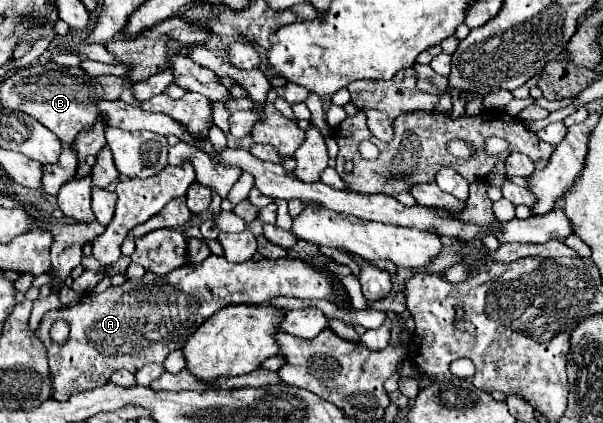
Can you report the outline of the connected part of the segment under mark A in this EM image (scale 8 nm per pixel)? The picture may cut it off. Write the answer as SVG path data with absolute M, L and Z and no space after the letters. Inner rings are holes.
M212 254L212 256L208 256L202 264L184 264L184 266L180 266L180 268L176 268L176 270L174 270L172 274L168 274L166 278L158 278L156 274L146 272L140 280L126 280L122 286L110 286L110 288L106 288L106 290L104 290L102 294L98 294L98 296L86 294L78 304L74 304L74 306L70 306L70 308L60 308L60 310L56 310L56 312L46 312L44 318L42 318L42 322L40 322L40 328L36 330L36 336L42 340L42 344L44 344L46 350L48 350L50 372L54 374L54 376L52 376L52 384L54 384L54 394L52 394L52 396L58 398L58 400L68 400L72 394L78 394L78 392L84 392L84 390L94 390L94 388L104 386L104 384L108 382L108 378L110 378L116 370L120 370L120 368L126 368L126 370L130 370L130 372L136 372L136 370L140 370L142 366L146 366L146 364L150 364L150 362L164 362L166 356L168 356L170 352L182 350L182 348L184 348L184 342L198 330L198 326L200 326L206 318L210 318L214 312L218 312L222 306L226 306L226 304L266 304L266 302L268 302L270 298L274 298L274 296L324 298L324 300L328 300L328 302L332 302L332 304L336 304L336 302L342 302L342 304L344 304L344 300L350 300L350 298L344 298L344 296L348 296L348 292L346 292L344 284L336 278L336 274L330 274L328 270L324 270L324 268L320 268L320 266L314 266L314 264L310 264L310 262L306 262L306 260L300 260L300 258L288 258L288 256L286 256L286 258L278 258L278 260L266 260L266 258L262 258L262 260L248 260L248 262L242 262L242 264L232 264L232 262L228 262L224 256ZM58 318L62 318L62 320L66 320L66 322L70 324L70 338L68 338L66 344L56 344L56 342L52 342L50 336L48 336L50 326L52 326Z

